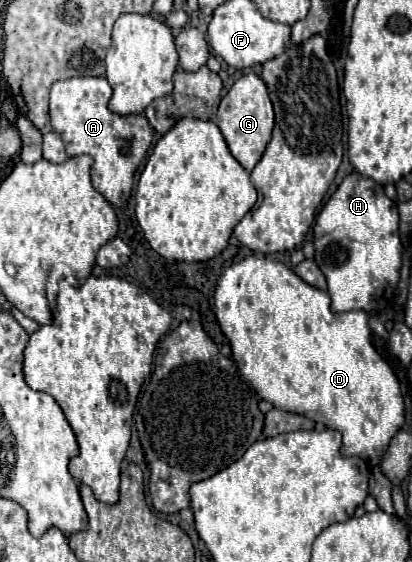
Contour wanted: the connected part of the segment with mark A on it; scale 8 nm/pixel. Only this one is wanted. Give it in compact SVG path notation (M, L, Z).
M72 77L56 81L50 89L50 121L52 129L62 137L66 153L92 155L92 183L112 205L122 205L134 185L134 173L148 157L152 145L152 129L146 115L120 117L108 111L112 89L104 77Z

